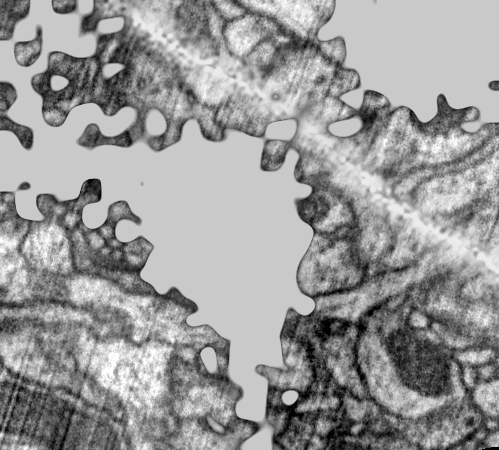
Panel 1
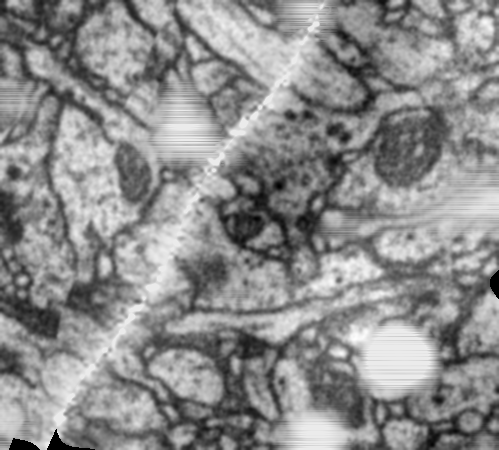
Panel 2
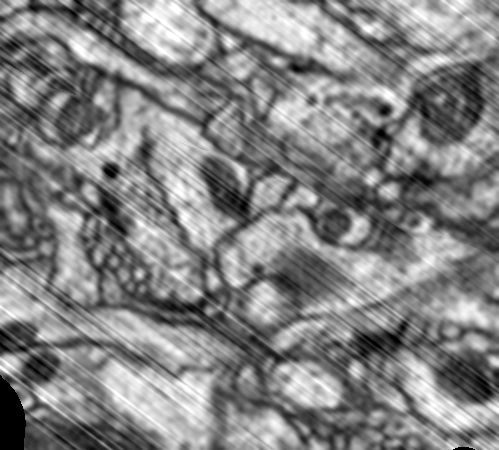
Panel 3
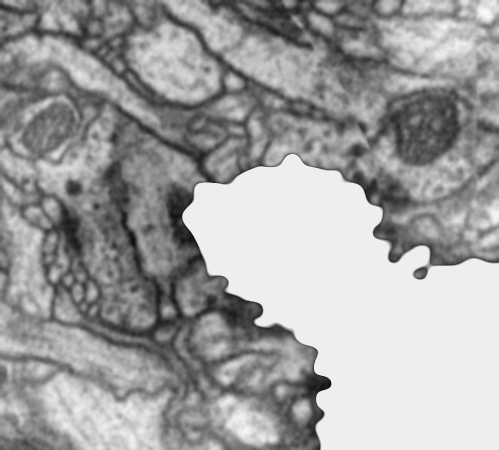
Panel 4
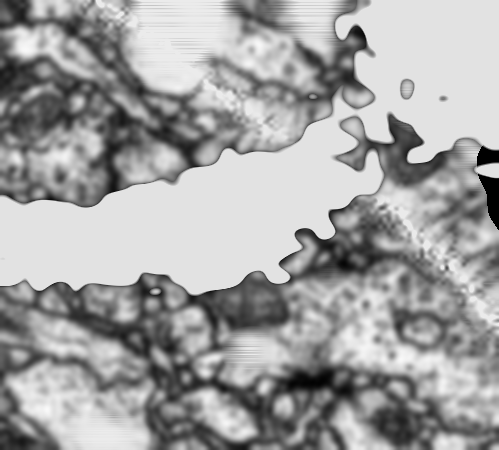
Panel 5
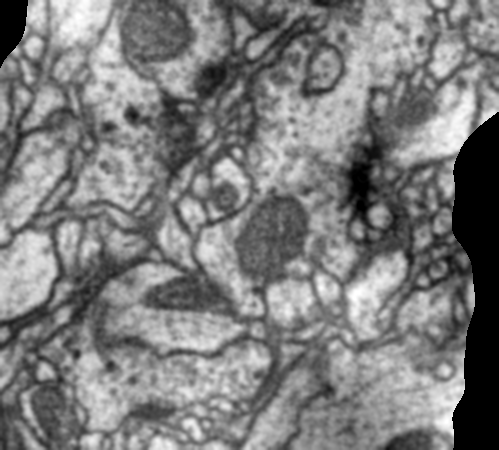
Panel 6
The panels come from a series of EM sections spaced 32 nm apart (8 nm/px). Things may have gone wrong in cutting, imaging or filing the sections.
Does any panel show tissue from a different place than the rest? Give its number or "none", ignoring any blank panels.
none

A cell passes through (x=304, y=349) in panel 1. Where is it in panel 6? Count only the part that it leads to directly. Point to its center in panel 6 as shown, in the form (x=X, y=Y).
(x=370, y=288)

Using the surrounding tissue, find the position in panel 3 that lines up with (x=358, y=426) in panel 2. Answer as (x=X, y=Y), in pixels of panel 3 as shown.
(x=485, y=399)

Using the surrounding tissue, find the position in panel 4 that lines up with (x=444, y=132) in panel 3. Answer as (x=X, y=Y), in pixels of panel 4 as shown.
(x=417, y=155)

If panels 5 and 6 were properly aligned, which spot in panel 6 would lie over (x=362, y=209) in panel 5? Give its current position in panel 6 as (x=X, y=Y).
(x=200, y=110)

